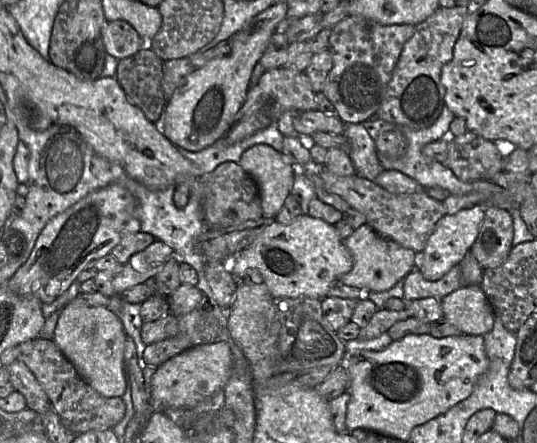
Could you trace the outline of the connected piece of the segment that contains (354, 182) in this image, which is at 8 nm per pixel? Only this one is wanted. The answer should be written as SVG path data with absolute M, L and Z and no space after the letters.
M325 165L320 166L319 175L325 188L341 196L351 208L364 214L367 224L378 235L415 252L424 250L427 238L435 225L446 215L443 202L430 197L424 188L412 194L393 194L363 177L336 175Z

